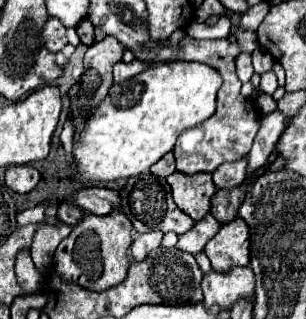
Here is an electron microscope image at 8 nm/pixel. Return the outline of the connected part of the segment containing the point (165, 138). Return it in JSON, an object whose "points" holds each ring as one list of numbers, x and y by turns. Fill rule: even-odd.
{"points":[[200,62,154,64,138,76,114,84,90,114,84,130,74,132,76,182,114,182,132,178,158,162,176,144,182,130,200,126,216,110,220,74]]}

